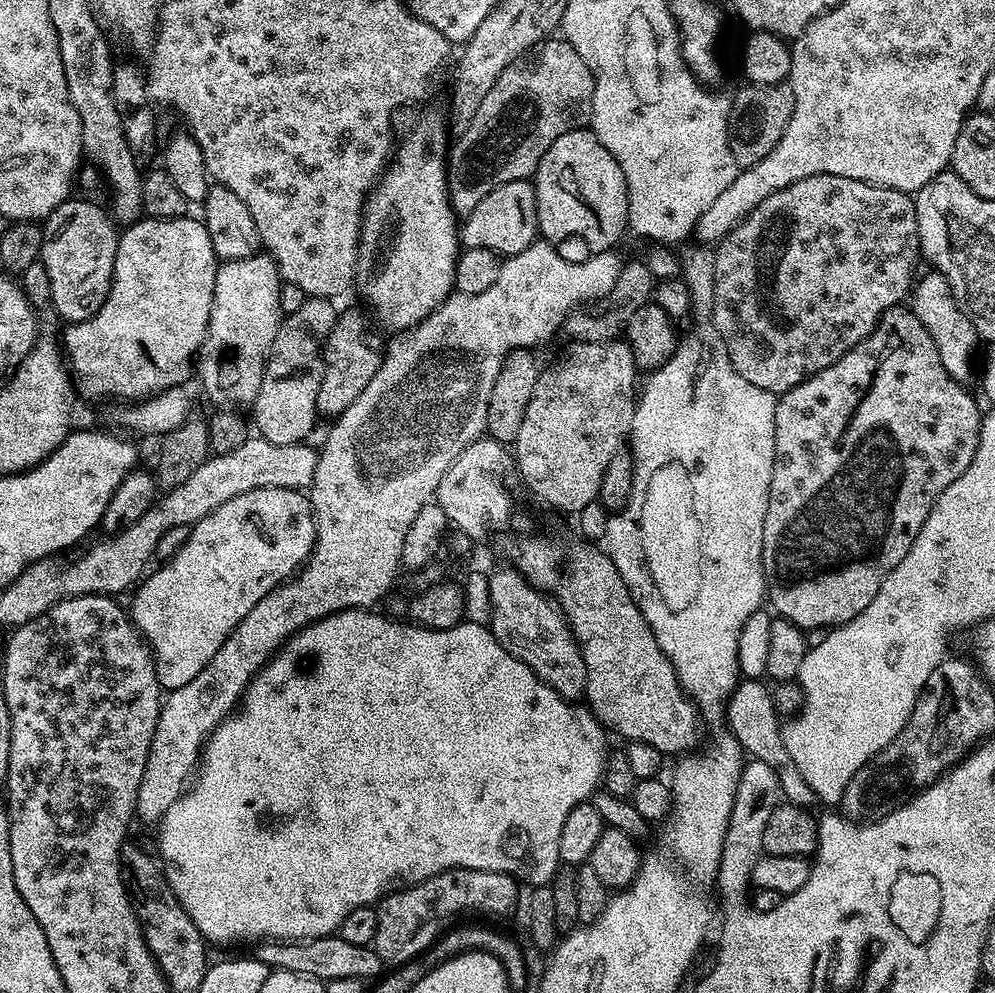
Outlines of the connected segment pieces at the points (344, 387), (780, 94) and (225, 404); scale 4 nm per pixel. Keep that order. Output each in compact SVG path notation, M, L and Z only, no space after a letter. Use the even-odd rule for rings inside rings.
M348 308L339 313L336 325L330 330L328 341L324 344L324 377L318 390L316 410L321 417L341 416L348 407L370 386L370 378L380 369L381 353L376 353L374 345L368 341L368 332L364 329L365 313L356 308Z
M791 83L754 84L744 86L737 96L731 97L732 111L728 118L728 127L732 137L732 153L737 165L747 166L762 162L788 129L790 118L794 114L794 94Z
M267 254L225 260L217 267L208 333L198 353L200 384L217 409L236 410L239 404L251 405L260 393L268 353L282 319L280 288L280 271Z

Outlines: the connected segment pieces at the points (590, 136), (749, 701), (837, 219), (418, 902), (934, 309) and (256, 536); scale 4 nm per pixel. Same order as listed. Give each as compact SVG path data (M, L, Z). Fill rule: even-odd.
M587 127L575 128L562 138L554 138L554 146L542 154L539 166L534 173L536 185L536 201L538 202L539 235L549 242L561 242L571 236L577 236L589 249L589 253L611 252L617 247L616 243L623 238L628 227L628 187L622 174L622 166L598 142L598 138Z
M744 678L739 684L744 687L744 692L733 692L726 705L726 728L732 733L751 759L764 762L767 766L776 769L779 795L784 797L788 792L788 776L796 776L796 784L805 784L798 766L790 762L782 742L782 720L773 700L770 688L764 685L760 678Z
M822 174L804 178L790 186L770 194L754 211L742 221L735 231L721 240L714 252L714 300L712 302L712 321L722 334L724 345L728 348L728 357L746 378L746 382L754 382L762 390L773 394L783 394L798 386L803 380L826 370L838 358L842 358L851 348L858 346L876 329L884 313L897 307L900 300L909 295L914 284L916 259L921 259L920 235L918 234L918 218L916 202L909 193L899 192L893 188L883 188L877 184L867 184L854 178L842 178L834 174Z
M451 868L439 872L420 884L413 884L410 888L401 888L399 892L390 892L379 901L376 908L377 929L371 947L376 949L378 958L385 965L399 966L407 960L415 960L427 952L435 940L453 927L461 918L492 918L488 916L508 916L516 908L516 887L518 881L515 876L506 872L491 872L490 870L474 870L473 868Z
M928 270L928 273L922 276L915 281L911 289L910 310L926 326L930 338L934 338L938 358L942 358L942 366L946 366L948 373L959 384L967 385L972 376L972 363L976 360L976 344L978 345L978 333L972 325L972 317L956 301L950 282L941 272Z
M294 488L250 490L238 498L230 498L230 502L222 502L218 510L191 525L177 552L163 561L157 572L149 571L139 581L130 607L130 619L137 633L146 641L161 689L186 686L186 682L194 679L210 658L218 654L242 618L246 618L266 594L291 580L304 567L315 544L316 519L312 514L311 499Z

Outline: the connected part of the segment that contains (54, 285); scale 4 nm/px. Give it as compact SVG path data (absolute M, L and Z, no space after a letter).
M69 198L62 202L62 206L48 215L42 224L42 243L40 246L40 260L43 263L46 274L50 274L50 301L51 307L56 307L58 315L64 322L77 324L83 320L89 320L106 302L108 291L112 285L114 274L114 258L116 257L116 241L118 228L110 219L109 213L104 212L96 204L88 200L76 200Z

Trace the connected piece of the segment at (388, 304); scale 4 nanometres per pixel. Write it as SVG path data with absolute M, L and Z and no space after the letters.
M412 132L409 134L408 137L405 138L404 141L399 141L398 147L395 149L394 155L391 157L390 163L385 167L384 169L384 175L380 177L377 185L375 188L372 189L365 205L364 205L364 221L360 223L360 253L358 254L358 258L356 259L356 278L354 281L354 288L355 291L360 291L360 296L362 299L365 300L366 303L368 303L367 311L370 313L372 311L372 316L374 319L377 320L378 323L381 324L382 327L385 328L388 332L396 332L392 334L403 334L413 328L416 327L417 324L421 324L423 320L428 317L432 311L435 310L436 307L438 307L439 304L444 303L445 300L448 299L449 296L453 295L454 292L454 285L456 283L456 257L460 255L462 251L462 245L460 243L460 238L458 235L458 216L457 213L452 211L452 202L448 194L448 166L446 163L446 154L440 150L439 146L436 144L431 144L430 141L427 140L426 137L423 136L420 132Z

